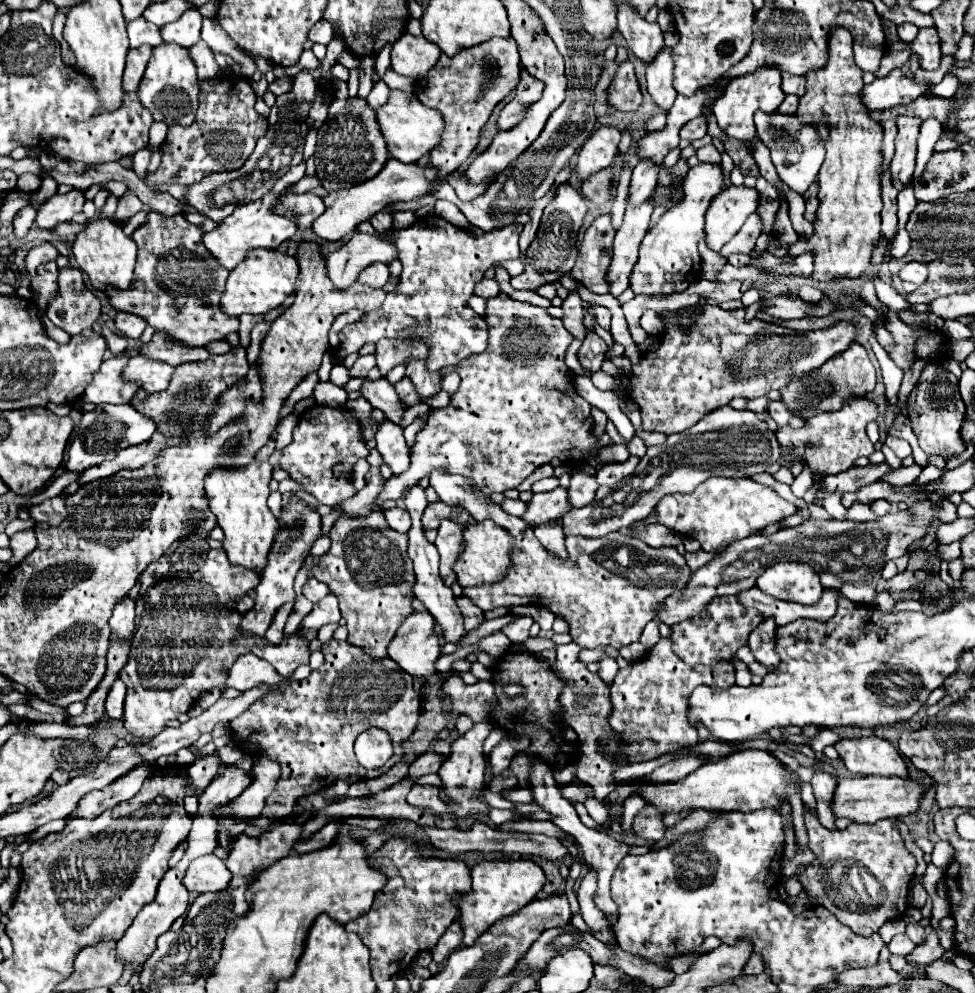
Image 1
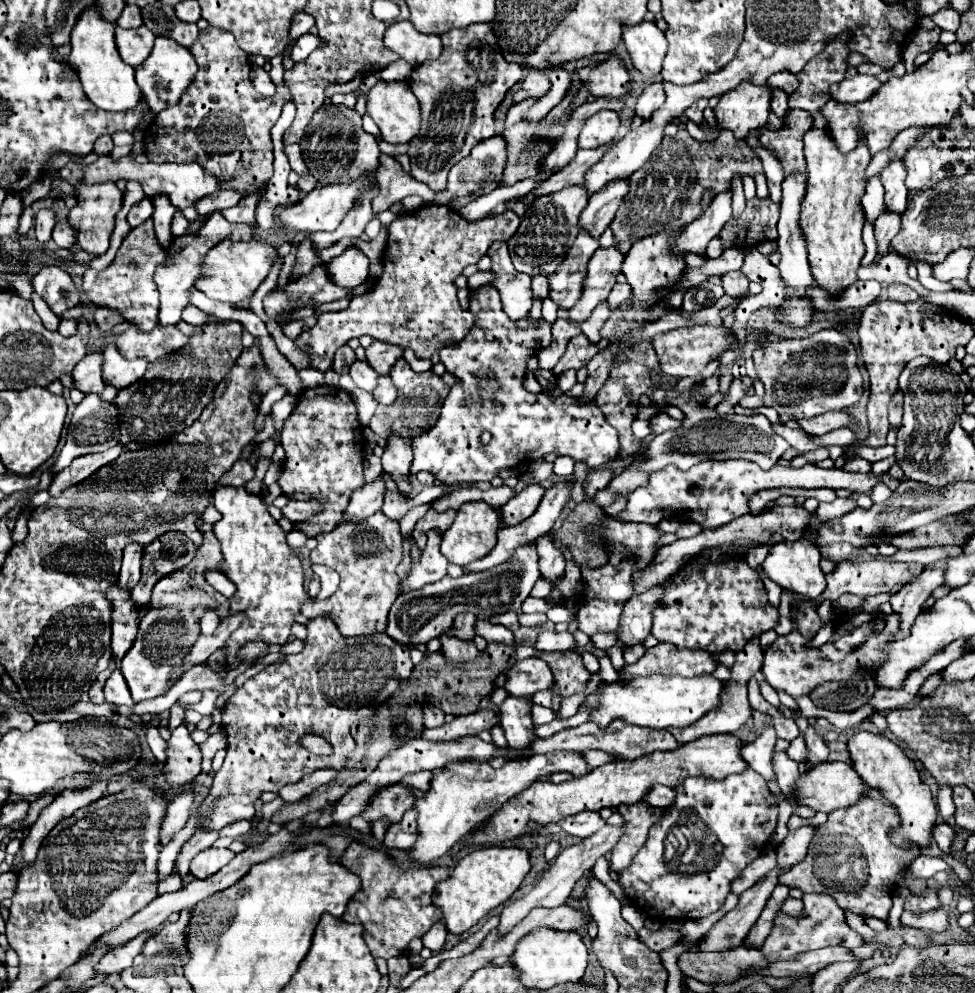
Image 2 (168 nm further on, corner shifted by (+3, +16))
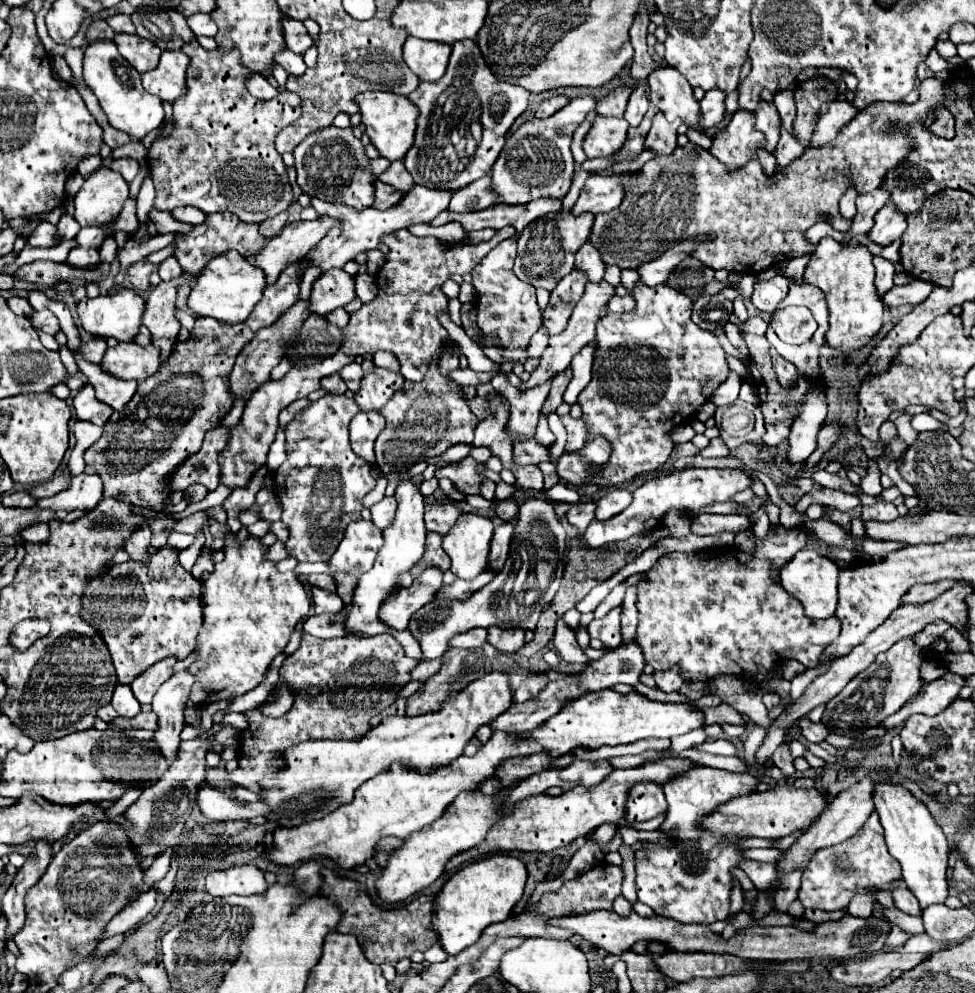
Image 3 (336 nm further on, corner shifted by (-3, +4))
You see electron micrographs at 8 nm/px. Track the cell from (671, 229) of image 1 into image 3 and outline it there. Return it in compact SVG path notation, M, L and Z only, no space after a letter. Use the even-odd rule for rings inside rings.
M638 280L632 296L636 300L632 312L608 312L600 318L592 382L578 396L590 434L602 434L612 444L608 466L598 478L592 478L592 484L600 486L618 486L640 474L658 470L674 448L666 434L674 426L694 418L698 408L730 374L718 336L690 320L692 300L686 294L680 294L668 284L646 288ZM608 378L634 386L634 392L610 392L610 386L606 386ZM604 412L612 416L604 416Z

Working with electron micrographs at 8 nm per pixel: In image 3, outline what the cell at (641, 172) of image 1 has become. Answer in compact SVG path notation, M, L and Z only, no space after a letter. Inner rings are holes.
M590 240L582 244L582 248L576 252L576 268L584 270L590 282L600 282L606 270L606 264L602 260L602 254L592 246Z

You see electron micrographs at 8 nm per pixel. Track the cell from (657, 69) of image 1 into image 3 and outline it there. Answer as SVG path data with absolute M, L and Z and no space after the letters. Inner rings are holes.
M656 112L652 118L652 128L646 136L646 148L652 148L656 154L670 154L676 148L676 130L682 120L668 122L662 112Z

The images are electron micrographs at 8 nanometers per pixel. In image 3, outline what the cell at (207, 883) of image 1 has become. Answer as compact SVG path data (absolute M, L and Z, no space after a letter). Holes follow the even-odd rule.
M252 864L230 866L226 870L214 870L206 876L206 892L210 896L250 896L264 892L268 888L264 880L264 872Z

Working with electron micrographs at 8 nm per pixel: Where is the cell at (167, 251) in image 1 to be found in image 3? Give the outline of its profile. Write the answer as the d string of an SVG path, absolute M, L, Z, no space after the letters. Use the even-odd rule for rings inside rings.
M120 288L114 294L84 298L80 300L80 326L90 334L100 334L106 338L116 338L118 342L134 342L142 324L142 312L146 308L146 300L130 288Z

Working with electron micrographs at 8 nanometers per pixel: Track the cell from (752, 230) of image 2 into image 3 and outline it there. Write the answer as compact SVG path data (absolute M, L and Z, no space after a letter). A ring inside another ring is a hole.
M926 78L924 84L920 84L920 98L914 104L904 102L878 102L868 104L866 110L860 110L846 128L838 134L838 138L822 148L806 148L800 158L792 160L788 166L776 164L774 174L766 176L762 170L760 160L750 160L738 172L726 172L726 166L714 156L710 156L708 150L688 142L682 148L676 148L670 156L654 156L650 162L644 164L640 174L626 184L626 196L620 204L620 208L598 214L592 226L590 240L600 250L606 264L618 264L620 268L640 268L646 260L654 260L658 254L662 254L672 244L678 244L690 236L696 234L712 234L714 240L708 246L700 246L694 256L712 270L736 270L736 272L748 272L758 274L772 264L810 256L814 252L814 246L804 238L806 230L818 220L818 214L828 212L832 218L838 215L838 200L848 188L854 188L858 194L872 192L882 184L882 176L896 164L902 164L906 156L914 150L914 140L908 134L910 126L922 124L930 134L932 124L926 124L930 112L934 112L934 122L940 114L950 114L946 106L940 106L942 92L946 92L946 84L938 78Z

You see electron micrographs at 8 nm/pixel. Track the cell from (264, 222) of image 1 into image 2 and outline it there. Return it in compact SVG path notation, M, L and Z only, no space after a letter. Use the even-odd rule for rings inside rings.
M214 212L208 218L208 224L204 224L204 232L200 236L180 236L172 242L168 258L162 266L156 268L154 282L160 292L160 312L158 312L158 326L168 326L168 324L178 324L182 310L188 306L188 290L194 286L196 276L200 276L200 264L202 256L214 248L220 240L252 240L252 228L244 228L244 224L228 224L220 212Z

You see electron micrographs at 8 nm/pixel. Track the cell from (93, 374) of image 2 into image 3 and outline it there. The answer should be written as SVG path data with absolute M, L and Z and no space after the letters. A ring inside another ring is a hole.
M86 384L74 396L74 404L76 404L76 416L80 420L90 420L92 424L98 424L98 426L104 426L108 422L108 418L112 416L112 412L114 412L110 406L96 400L92 384Z

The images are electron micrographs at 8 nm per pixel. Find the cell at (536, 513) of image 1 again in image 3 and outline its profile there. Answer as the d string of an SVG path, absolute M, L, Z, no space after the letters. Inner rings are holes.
M514 522L496 524L492 546L490 546L490 566L496 570L504 568L504 562L510 552L510 536L514 536Z

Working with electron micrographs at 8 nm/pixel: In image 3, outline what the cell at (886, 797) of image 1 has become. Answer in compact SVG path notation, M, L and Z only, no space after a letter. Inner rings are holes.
M794 784L776 786L774 790L758 790L748 796L734 798L714 810L702 820L702 826L712 834L736 834L736 836L758 836L758 838L782 838L796 830L806 830L818 816L828 808L830 796L816 788L796 788Z

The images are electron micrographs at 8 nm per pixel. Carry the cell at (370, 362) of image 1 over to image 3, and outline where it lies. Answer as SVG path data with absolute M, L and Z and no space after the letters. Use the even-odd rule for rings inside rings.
M330 374L328 378L322 380L322 388L332 392L332 394L344 394L348 388L346 388L346 382L342 380L340 374Z

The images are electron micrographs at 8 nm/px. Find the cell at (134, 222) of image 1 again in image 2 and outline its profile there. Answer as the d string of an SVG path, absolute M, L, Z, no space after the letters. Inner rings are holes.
M144 196L142 202L134 204L132 210L128 212L128 224L130 224L132 228L136 228L136 226L140 226L140 224L142 224L146 218L150 218L150 216L152 216L152 204L150 204L150 198Z

